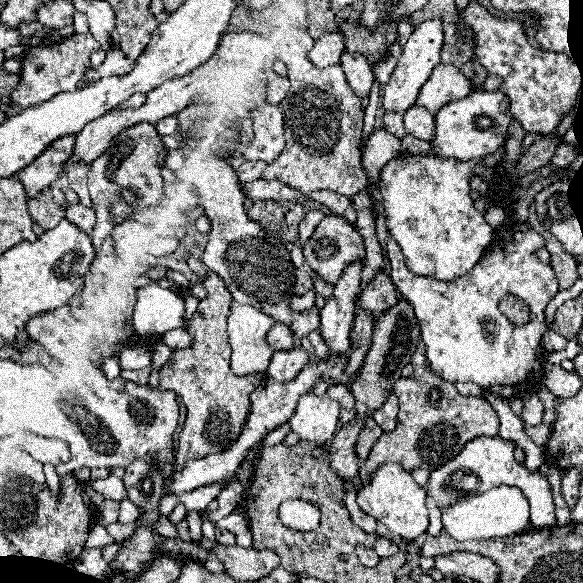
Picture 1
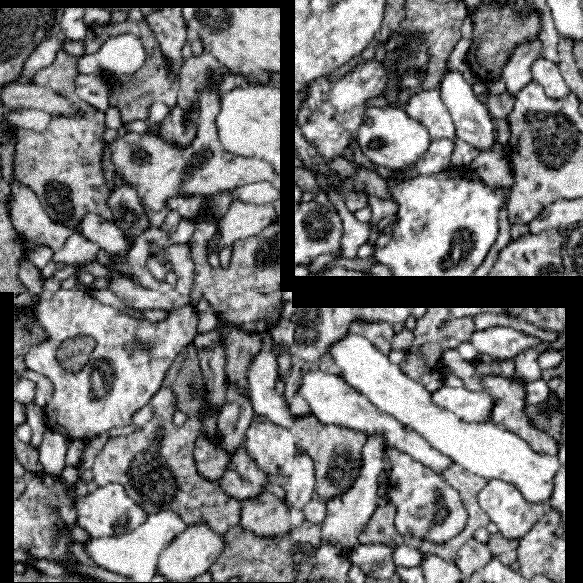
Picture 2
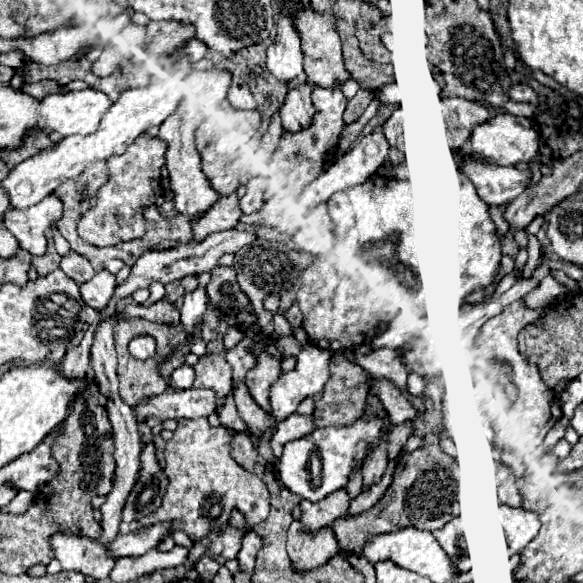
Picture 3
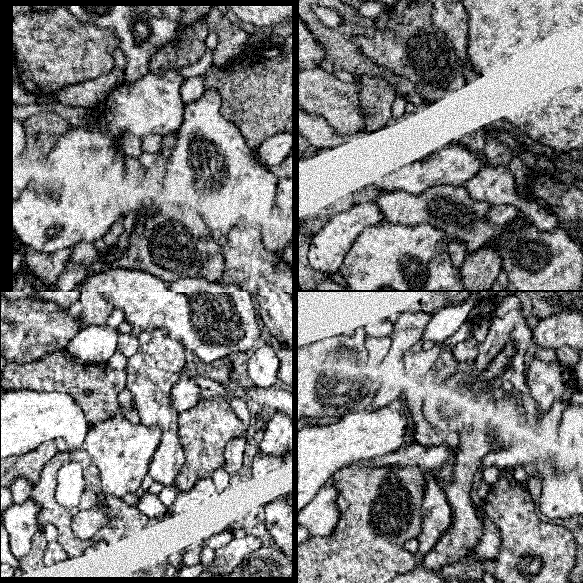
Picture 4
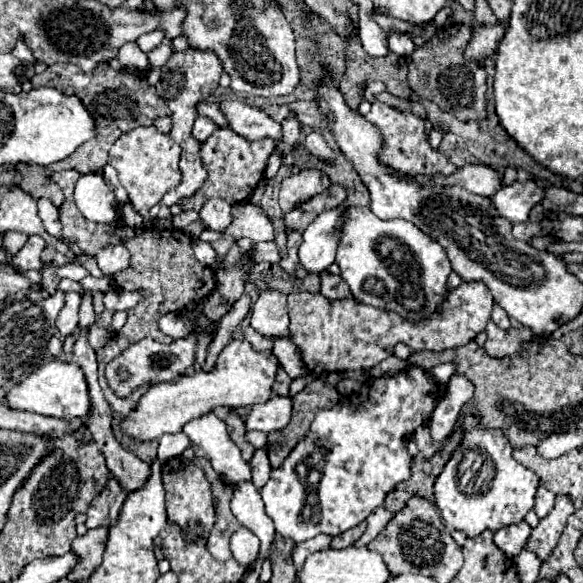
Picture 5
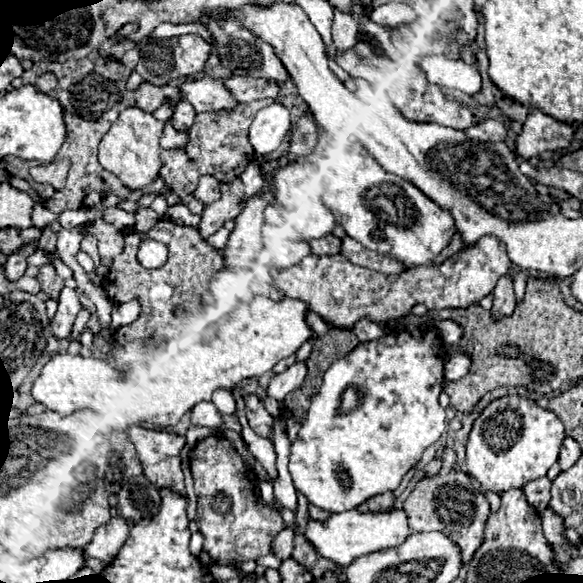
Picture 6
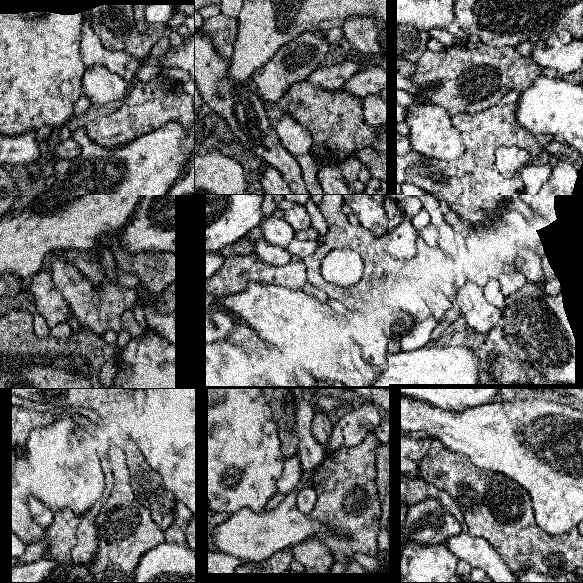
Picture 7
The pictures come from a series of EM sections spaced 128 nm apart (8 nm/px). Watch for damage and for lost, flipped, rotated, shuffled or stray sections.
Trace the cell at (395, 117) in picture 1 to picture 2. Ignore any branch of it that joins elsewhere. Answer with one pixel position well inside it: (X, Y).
(463, 154)

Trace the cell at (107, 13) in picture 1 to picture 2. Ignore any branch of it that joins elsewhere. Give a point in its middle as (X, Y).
(486, 320)

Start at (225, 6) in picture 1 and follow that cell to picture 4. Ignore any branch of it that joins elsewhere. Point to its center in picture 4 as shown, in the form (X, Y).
(22, 490)

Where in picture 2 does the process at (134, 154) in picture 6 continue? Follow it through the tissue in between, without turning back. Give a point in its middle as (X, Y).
(427, 508)

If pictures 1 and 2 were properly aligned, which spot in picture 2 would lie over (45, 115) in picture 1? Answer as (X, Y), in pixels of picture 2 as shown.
(503, 442)

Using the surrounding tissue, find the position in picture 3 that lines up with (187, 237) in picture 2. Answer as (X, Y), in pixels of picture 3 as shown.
(82, 531)

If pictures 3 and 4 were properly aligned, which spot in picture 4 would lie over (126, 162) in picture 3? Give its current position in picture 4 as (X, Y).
(112, 456)

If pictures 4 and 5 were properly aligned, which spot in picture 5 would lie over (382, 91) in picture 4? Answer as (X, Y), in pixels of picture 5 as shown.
(411, 123)

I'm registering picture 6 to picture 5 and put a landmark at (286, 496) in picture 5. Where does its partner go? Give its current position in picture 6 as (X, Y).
(316, 457)

